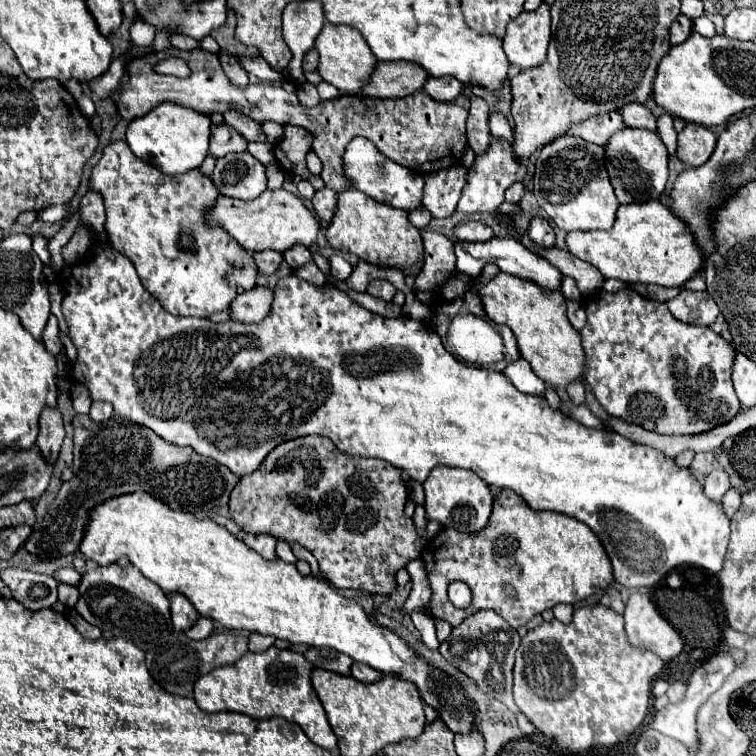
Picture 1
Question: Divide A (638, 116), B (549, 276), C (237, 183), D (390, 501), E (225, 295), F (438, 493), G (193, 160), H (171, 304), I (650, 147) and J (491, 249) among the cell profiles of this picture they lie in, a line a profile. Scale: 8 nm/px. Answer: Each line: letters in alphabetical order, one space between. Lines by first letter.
A
B J
C
D
E H
F
G
I

